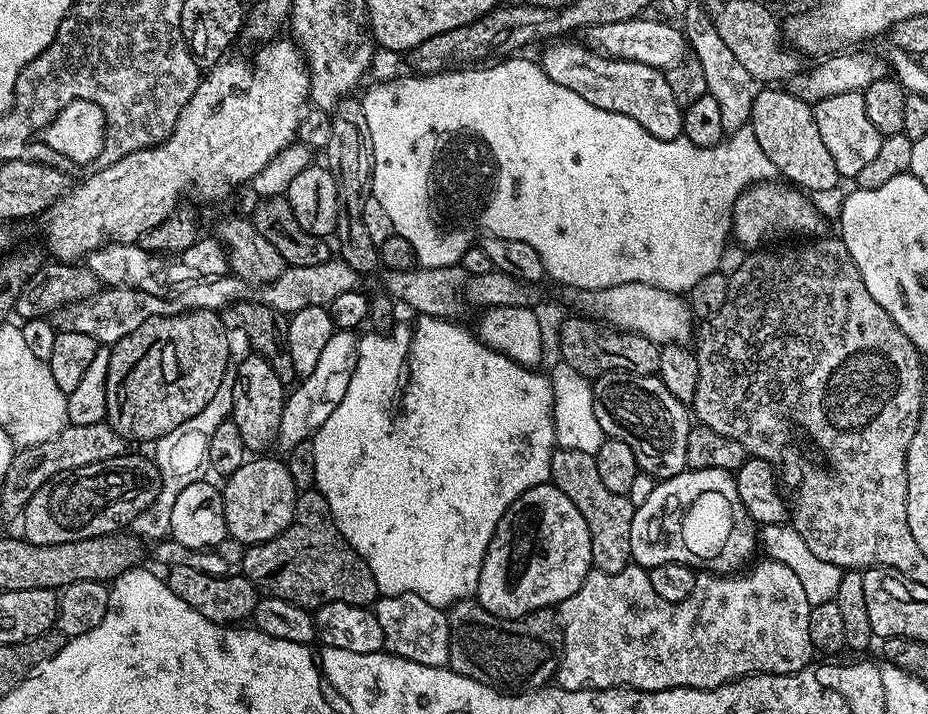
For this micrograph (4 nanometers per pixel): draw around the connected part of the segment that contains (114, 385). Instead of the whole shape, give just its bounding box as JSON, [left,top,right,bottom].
[106,314,216,442]

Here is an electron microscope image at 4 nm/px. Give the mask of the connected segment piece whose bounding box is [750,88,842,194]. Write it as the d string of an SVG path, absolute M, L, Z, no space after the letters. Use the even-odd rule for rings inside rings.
M772 88L765 92L763 89L756 93L750 125L770 164L775 169L781 168L794 179L791 181L800 185L807 193L834 190L841 183L838 166L834 166L834 158L831 157L830 150L826 150L826 142L822 142L822 134L818 134L813 105L788 92L778 94Z

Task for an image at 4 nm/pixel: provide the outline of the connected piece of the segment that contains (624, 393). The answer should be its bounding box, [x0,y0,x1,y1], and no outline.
[594,374,690,481]

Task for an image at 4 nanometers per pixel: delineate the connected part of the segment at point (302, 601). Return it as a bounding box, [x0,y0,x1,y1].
[243,491,378,610]

